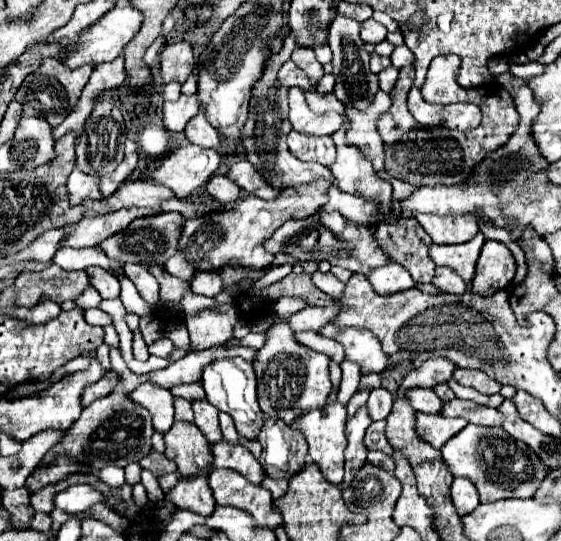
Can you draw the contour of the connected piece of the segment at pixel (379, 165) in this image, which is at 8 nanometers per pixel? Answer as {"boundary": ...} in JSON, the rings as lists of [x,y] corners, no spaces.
{"boundary":[[[377,92],[377,96],[373,98],[373,104],[369,104],[369,108],[365,112],[361,110],[353,110],[353,108],[345,108],[345,116],[349,120],[347,124],[347,134],[345,134],[345,142],[353,144],[361,150],[361,154],[371,160],[373,168],[377,172],[385,168],[385,144],[375,128],[377,116],[381,116],[383,112],[387,112],[391,106],[391,98],[385,92]]]}

